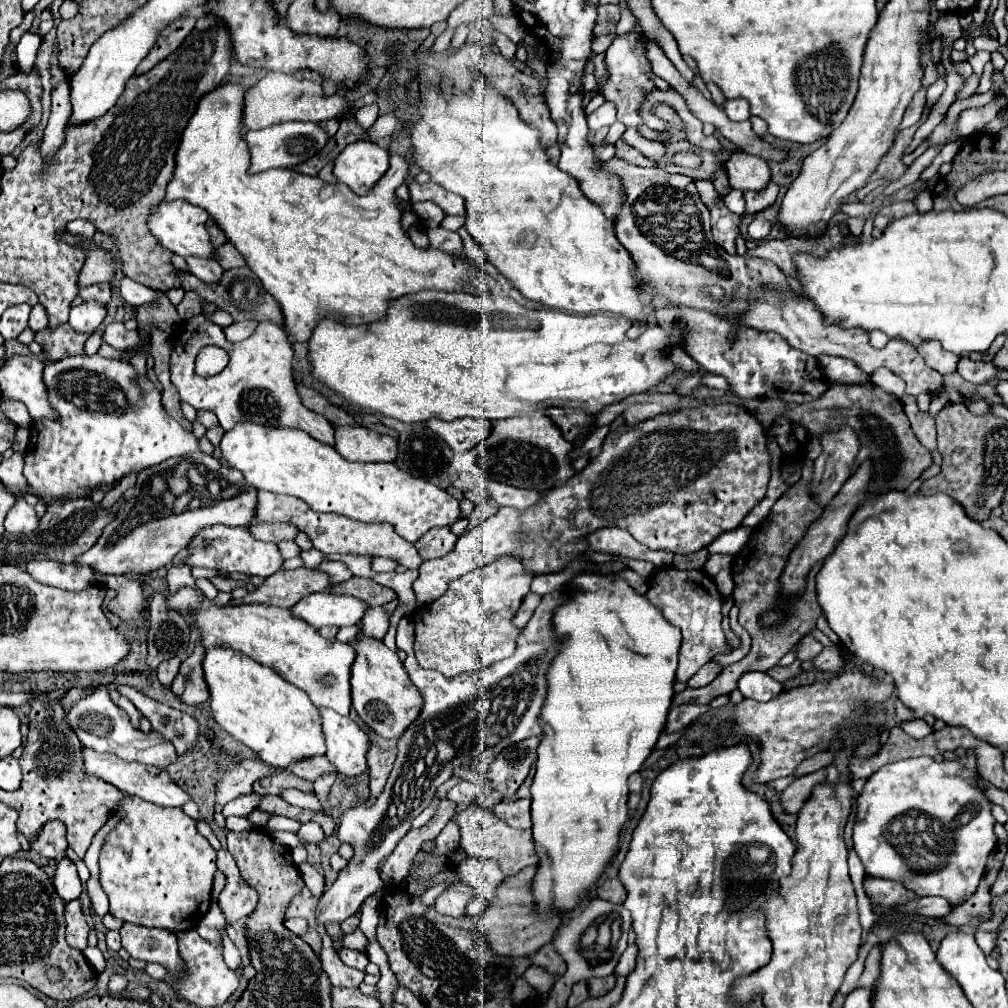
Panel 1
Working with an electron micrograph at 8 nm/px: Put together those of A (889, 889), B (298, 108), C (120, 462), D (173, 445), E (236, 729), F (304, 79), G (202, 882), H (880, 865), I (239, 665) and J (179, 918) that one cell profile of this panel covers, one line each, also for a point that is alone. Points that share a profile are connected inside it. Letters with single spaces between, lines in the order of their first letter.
A
B F
C D
E I
G J
H

